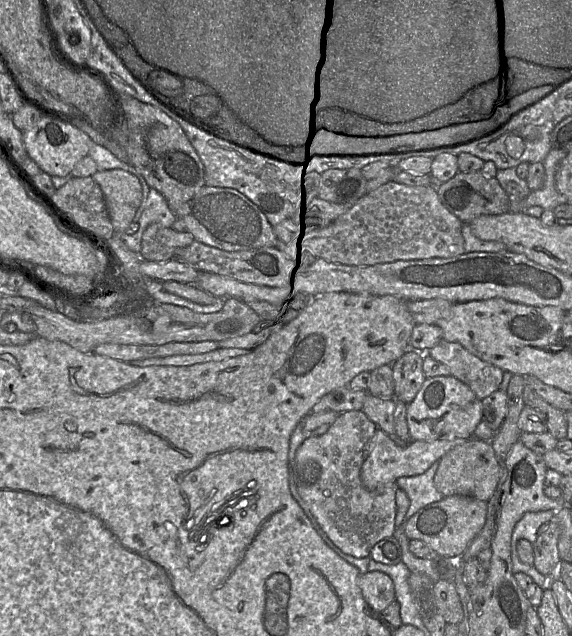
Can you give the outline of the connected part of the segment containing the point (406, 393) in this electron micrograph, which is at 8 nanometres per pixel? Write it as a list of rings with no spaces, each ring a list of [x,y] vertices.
[[[409,349],[391,365],[396,400],[409,404],[416,397],[426,379],[422,368],[424,355]]]

